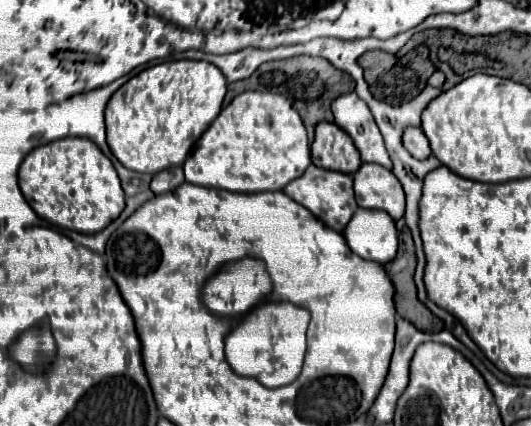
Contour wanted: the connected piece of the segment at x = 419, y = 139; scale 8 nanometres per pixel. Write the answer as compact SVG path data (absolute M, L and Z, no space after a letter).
M407 127L403 131L403 147L415 157L415 159L427 159L431 155L429 141L425 133L419 127Z

